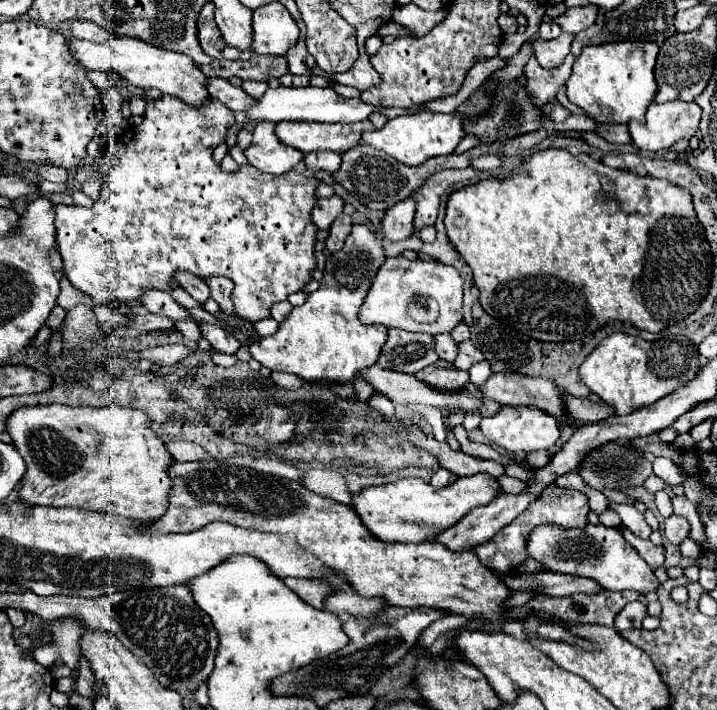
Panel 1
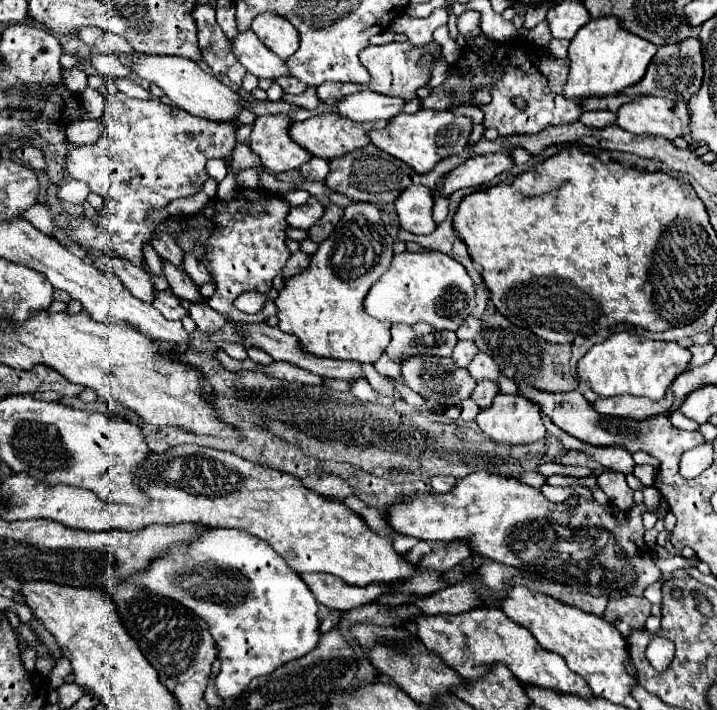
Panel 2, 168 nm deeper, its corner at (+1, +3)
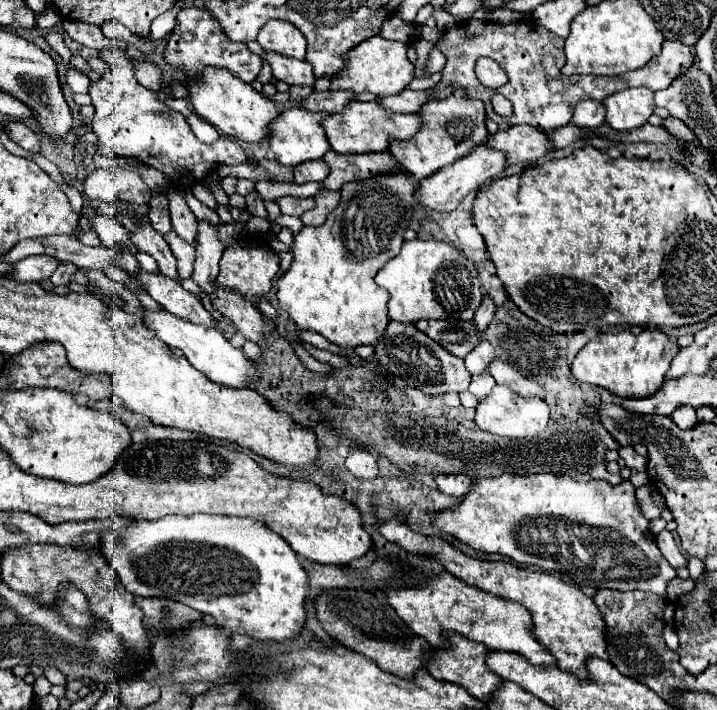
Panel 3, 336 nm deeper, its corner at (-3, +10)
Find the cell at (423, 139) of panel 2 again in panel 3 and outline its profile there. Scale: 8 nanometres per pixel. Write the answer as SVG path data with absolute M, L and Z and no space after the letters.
M456 90L446 100L428 102L420 108L422 126L420 130L408 138L408 140L390 140L390 152L392 156L408 170L416 180L422 180L436 170L444 168L446 164L456 162L464 154L470 152L474 144L488 138L486 126L484 126L484 102L482 100L470 100L464 96L464 90Z

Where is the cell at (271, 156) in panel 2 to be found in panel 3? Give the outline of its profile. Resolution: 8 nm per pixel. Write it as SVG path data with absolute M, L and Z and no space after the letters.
M298 106L288 108L282 114L278 114L276 120L272 120L268 124L268 142L270 142L272 152L276 154L276 160L284 166L296 166L296 164L302 164L302 162L308 162L308 160L322 158L330 150L326 134L320 126L322 118L326 118L326 116L328 116L326 112L312 114L312 112L306 112Z

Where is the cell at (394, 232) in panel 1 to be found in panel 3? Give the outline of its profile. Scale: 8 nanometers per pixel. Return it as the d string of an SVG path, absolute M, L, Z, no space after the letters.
M480 146L470 156L460 158L454 164L448 164L448 166L440 168L438 172L434 172L432 176L420 180L420 186L414 192L416 194L414 200L420 206L424 206L426 210L432 210L432 212L452 212L468 192L476 190L486 180L490 180L494 176L500 176L502 172L504 172L504 154L502 152L492 152L492 150Z

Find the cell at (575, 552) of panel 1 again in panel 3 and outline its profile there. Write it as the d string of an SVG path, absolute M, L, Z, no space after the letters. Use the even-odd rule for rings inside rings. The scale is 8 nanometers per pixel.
M502 474L496 478L476 478L472 490L458 504L432 516L432 526L474 550L504 554L518 564L560 574L562 580L574 586L644 590L664 596L666 584L676 576L676 570L646 532L646 518L630 480L608 486L606 482L592 480L588 474ZM618 566L630 574L608 574L608 568Z

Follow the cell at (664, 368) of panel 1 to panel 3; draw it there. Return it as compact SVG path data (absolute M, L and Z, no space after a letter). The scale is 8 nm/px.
M622 330L618 334L602 334L600 340L590 340L576 354L570 370L576 380L606 388L620 398L650 396L666 380L666 372L678 352L680 346L660 330L644 330L638 336L628 330Z

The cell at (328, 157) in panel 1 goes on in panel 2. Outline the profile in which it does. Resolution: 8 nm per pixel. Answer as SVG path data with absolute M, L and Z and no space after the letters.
M312 157L304 167L300 167L300 173L306 181L324 181L328 175L328 161Z

